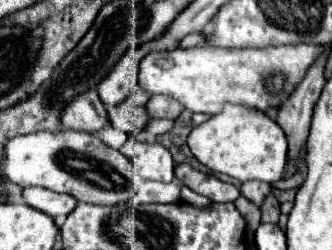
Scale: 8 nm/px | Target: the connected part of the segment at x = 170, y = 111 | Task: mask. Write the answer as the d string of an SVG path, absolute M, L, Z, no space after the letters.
M150 97L150 101L146 103L146 111L148 111L148 119L176 119L182 109L178 109L178 105L174 105L174 101L166 101L166 97Z

